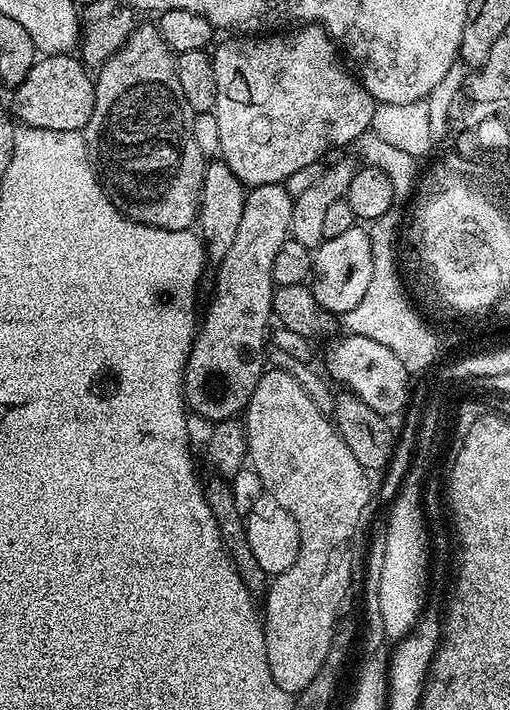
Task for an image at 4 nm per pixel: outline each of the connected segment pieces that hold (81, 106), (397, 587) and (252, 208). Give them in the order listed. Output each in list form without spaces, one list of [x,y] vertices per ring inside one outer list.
[[[41,55],[33,63],[32,69],[26,74],[26,78],[22,78],[20,85],[11,93],[11,115],[21,125],[29,124],[42,130],[70,130],[71,132],[80,132],[88,125],[88,119],[94,110],[94,102],[96,101],[96,86],[93,77],[90,75],[90,72],[88,76],[87,71],[89,72],[89,69],[75,55]]]
[[[404,494],[397,495],[395,499],[391,501],[390,507],[392,507],[392,513],[388,516],[388,529],[382,533],[382,539],[384,542],[384,557],[382,558],[382,568],[385,570],[383,573],[383,585],[378,586],[374,589],[374,596],[376,596],[376,608],[380,611],[380,619],[378,619],[378,625],[380,629],[384,632],[385,641],[388,642],[397,642],[403,640],[405,636],[413,631],[414,622],[420,616],[420,603],[424,600],[424,593],[426,593],[426,587],[423,584],[423,570],[424,570],[424,550],[423,547],[420,545],[420,539],[418,538],[418,530],[422,528],[425,523],[425,517],[422,515],[422,500],[421,498],[414,497],[414,496],[407,496]]]
[[[263,184],[251,189],[245,195],[242,206],[242,218],[239,219],[238,232],[231,243],[230,250],[222,258],[216,272],[216,285],[212,288],[212,301],[204,312],[204,325],[199,325],[192,341],[192,349],[188,351],[188,361],[184,366],[184,402],[200,416],[211,422],[230,420],[239,417],[248,407],[250,394],[260,380],[260,350],[266,344],[266,333],[269,331],[268,320],[273,319],[272,271],[274,270],[274,254],[289,239],[292,226],[292,201],[294,197],[284,184]]]

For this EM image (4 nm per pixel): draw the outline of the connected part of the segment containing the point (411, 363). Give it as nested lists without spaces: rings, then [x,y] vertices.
[[[382,214],[371,225],[372,261],[374,274],[370,278],[370,286],[366,290],[366,298],[354,306],[354,310],[343,313],[342,320],[349,333],[362,338],[370,338],[380,342],[397,357],[403,357],[409,368],[423,368],[432,360],[432,336],[424,332],[424,324],[416,324],[416,316],[408,312],[408,304],[404,304],[404,296],[400,296],[400,288],[396,288],[396,276],[392,276],[392,235],[396,225],[396,216]]]

